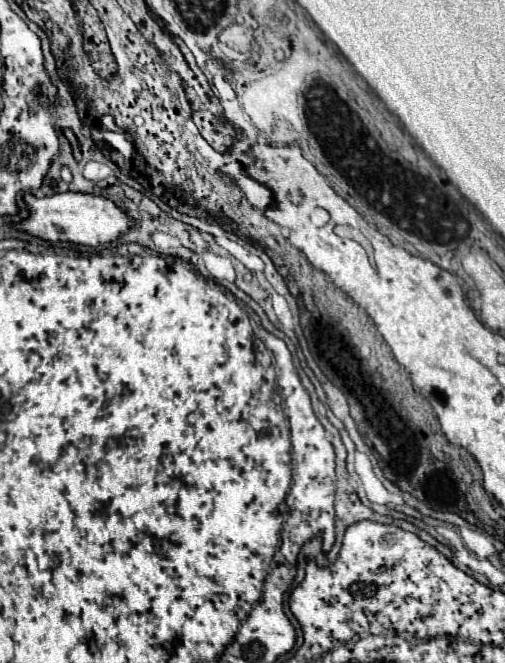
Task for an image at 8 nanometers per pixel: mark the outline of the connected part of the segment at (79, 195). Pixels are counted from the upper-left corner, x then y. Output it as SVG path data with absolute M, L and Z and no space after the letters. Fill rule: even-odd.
M63 192L63 194L37 198L33 194L25 194L25 204L31 208L31 216L27 222L15 228L25 230L49 242L73 242L85 246L99 246L99 244L111 244L119 236L135 228L135 220L123 208L119 208L117 204L113 204L109 198L103 196L93 196L83 192Z

